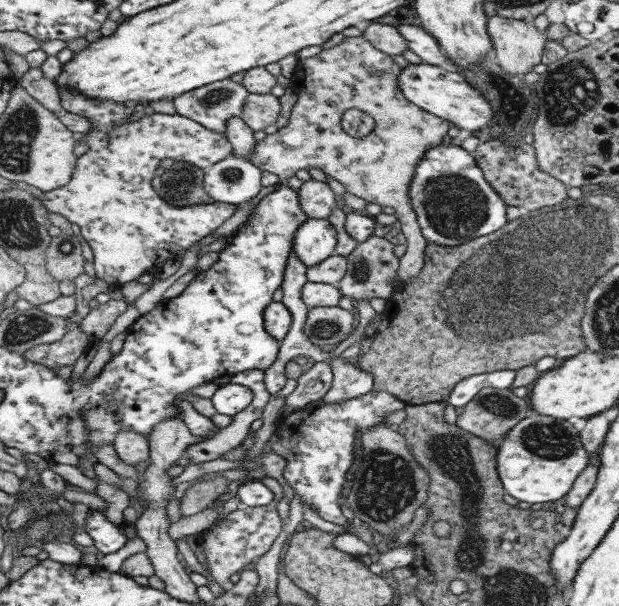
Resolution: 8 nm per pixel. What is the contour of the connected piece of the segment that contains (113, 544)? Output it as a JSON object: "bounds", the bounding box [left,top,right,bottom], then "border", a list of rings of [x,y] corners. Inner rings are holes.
{"bounds":[86,510,130,554],"border":[[[101,510],[87,512],[86,532],[94,540],[96,549],[103,554],[115,553],[115,551],[123,549],[125,543],[130,540],[128,533],[121,527],[117,527],[115,523],[111,523],[105,511]]]}

